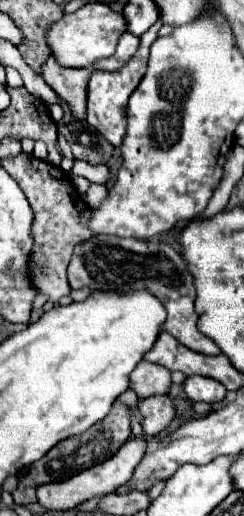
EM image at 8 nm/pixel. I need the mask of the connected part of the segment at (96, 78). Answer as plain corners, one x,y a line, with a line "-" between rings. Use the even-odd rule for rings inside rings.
157,21
151,27
151,31
141,35
141,45
139,45
137,53
131,57
131,61
123,69
119,69
119,71
97,71
97,69
93,69
93,73
89,77
89,87
87,87
87,119
85,121
91,127
95,127
115,147
119,147
123,137
125,137
125,129
127,129
127,99
135,91
135,87
139,85
139,81
143,79
143,75
147,71
149,47
157,39
157,31
159,29
161,29
161,21

